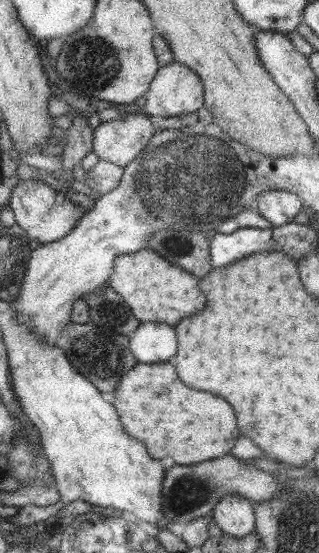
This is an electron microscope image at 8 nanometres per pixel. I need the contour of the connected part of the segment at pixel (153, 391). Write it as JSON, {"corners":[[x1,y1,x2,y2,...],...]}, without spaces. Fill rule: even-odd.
{"corners":[[169,362,138,363,121,379,116,389,112,405,119,413,123,429,131,437,143,441,153,459,163,459,169,455,177,465,193,465,227,455,227,451,235,445,229,441,239,439,237,419,231,405,221,397,183,385,175,373,175,367],[143,385,145,401,141,395]]}

